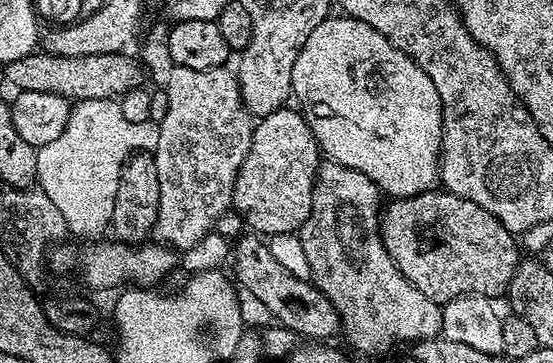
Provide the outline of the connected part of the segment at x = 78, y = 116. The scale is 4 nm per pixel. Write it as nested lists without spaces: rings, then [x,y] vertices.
[[[80,100],[71,107],[68,126],[64,126],[64,134],[56,138],[56,142],[48,142],[48,146],[38,149],[36,154],[37,187],[48,194],[48,199],[60,210],[60,218],[64,218],[67,233],[73,236],[90,236],[86,238],[102,238],[107,235],[113,218],[113,204],[117,198],[117,186],[121,178],[122,167],[135,153],[153,153],[160,139],[159,125],[148,122],[128,122],[120,110],[118,100]]]

